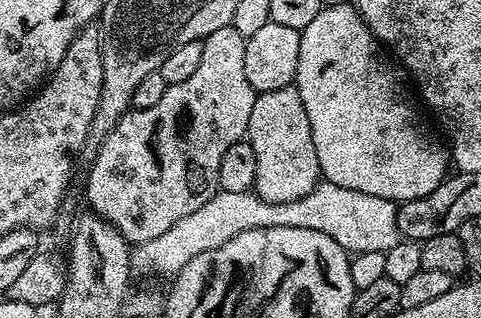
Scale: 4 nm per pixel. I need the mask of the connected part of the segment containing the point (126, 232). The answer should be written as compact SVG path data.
M232 24L219 28L219 32L211 32L211 36L203 40L203 60L199 60L194 74L179 84L171 84L151 108L130 109L96 147L97 156L85 178L88 209L111 223L126 242L140 244L163 236L167 228L203 208L203 204L217 194L219 164L227 148L248 135L251 108L255 108L258 95L258 91L251 88L251 80L247 80L247 68L243 68L245 39Z

